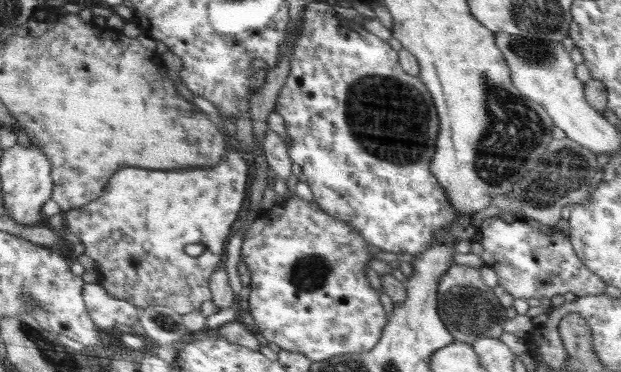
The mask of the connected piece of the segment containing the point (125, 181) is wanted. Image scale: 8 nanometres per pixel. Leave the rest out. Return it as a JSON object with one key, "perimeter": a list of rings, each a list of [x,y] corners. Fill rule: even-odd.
{"perimeter":[[[233,146],[226,147],[226,151],[222,154],[222,161],[218,162],[214,167],[204,167],[196,166],[194,168],[180,168],[180,169],[170,169],[170,171],[148,171],[148,169],[140,169],[140,167],[126,167],[126,169],[121,169],[116,171],[114,175],[110,178],[107,183],[105,191],[102,193],[100,198],[94,199],[92,202],[86,203],[84,206],[79,208],[74,208],[73,210],[67,211],[62,214],[66,230],[69,234],[76,235],[78,239],[82,242],[84,247],[81,252],[91,257],[96,262],[96,273],[102,277],[102,286],[107,294],[117,297],[118,299],[124,299],[129,301],[136,308],[145,309],[150,305],[164,305],[165,307],[170,307],[174,309],[176,313],[184,315],[186,313],[194,312],[200,313],[200,307],[205,301],[211,301],[213,297],[211,296],[211,290],[209,288],[210,277],[212,273],[217,271],[220,267],[220,263],[225,259],[225,246],[227,245],[227,238],[232,231],[232,224],[239,221],[238,213],[242,209],[242,203],[246,199],[246,187],[248,187],[248,180],[253,172],[253,164],[251,159],[242,152],[240,148]],[[144,243],[150,243],[152,249],[150,251],[144,251]],[[190,243],[202,243],[204,245],[204,251],[202,255],[198,257],[186,257],[184,253],[184,247],[190,245]]]}

